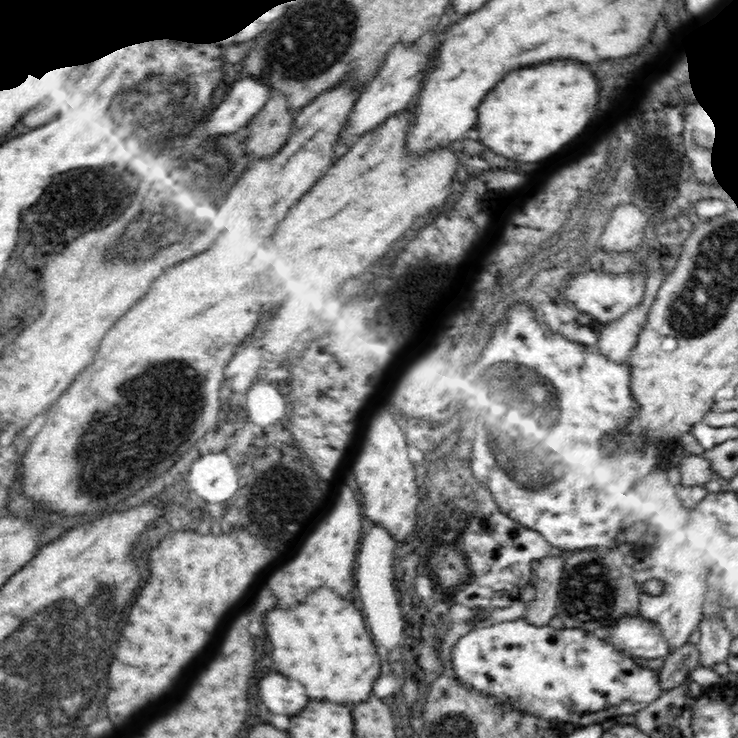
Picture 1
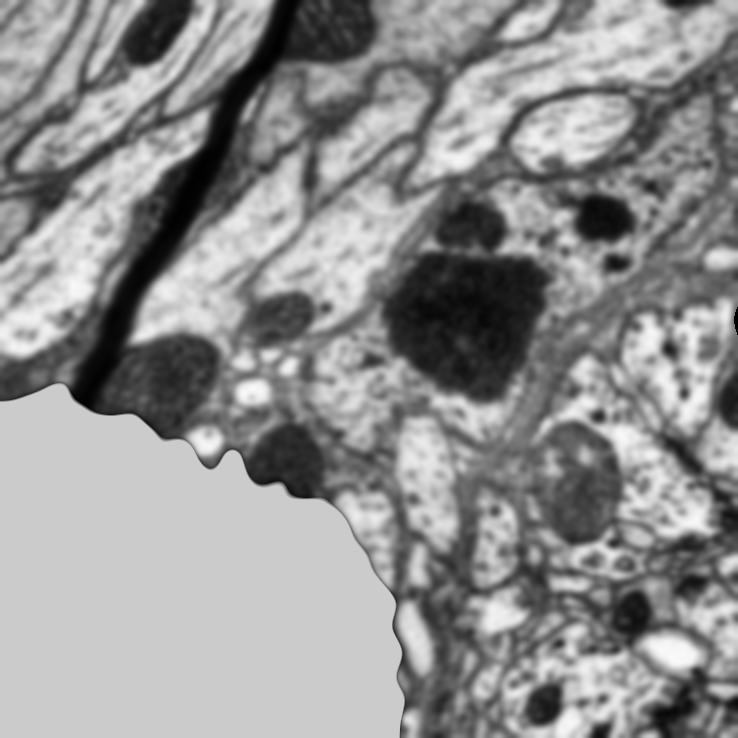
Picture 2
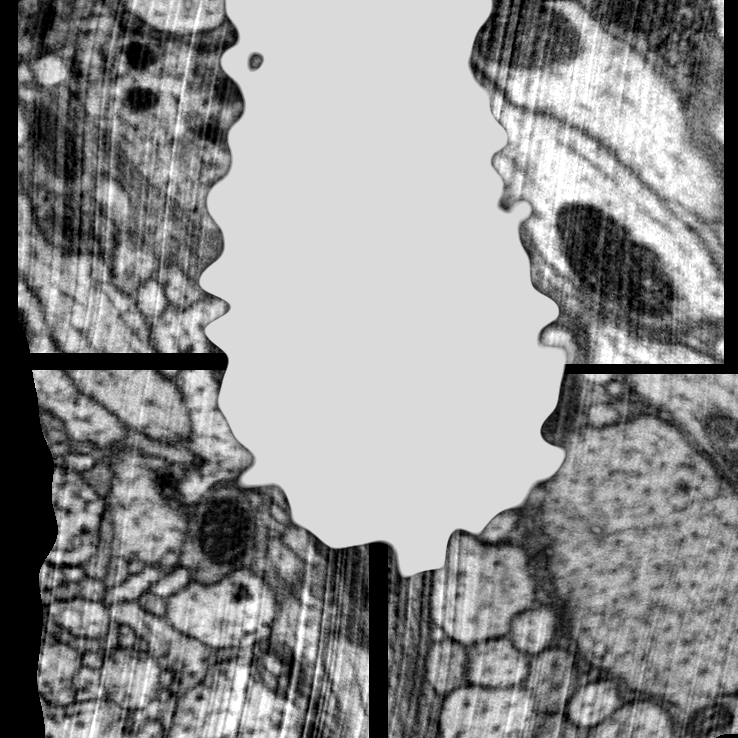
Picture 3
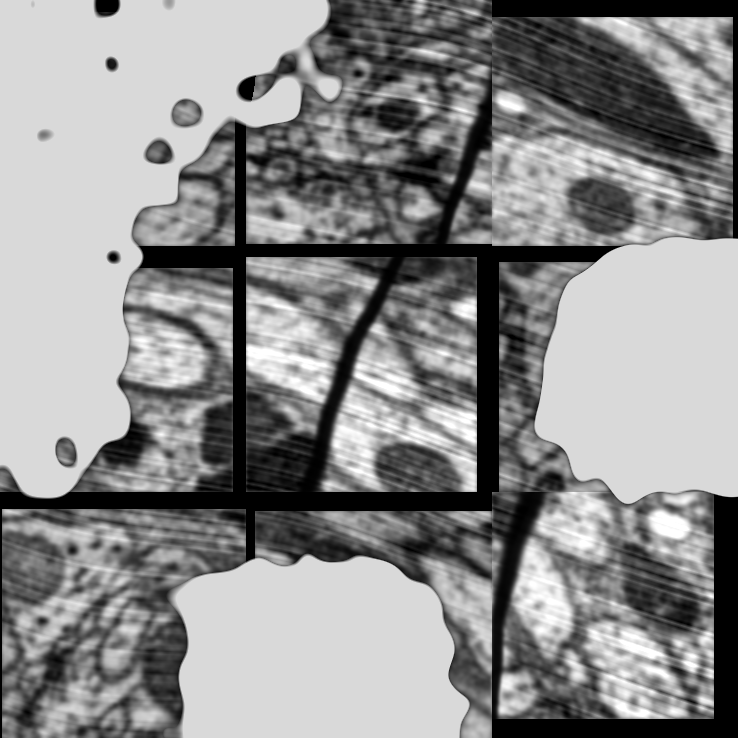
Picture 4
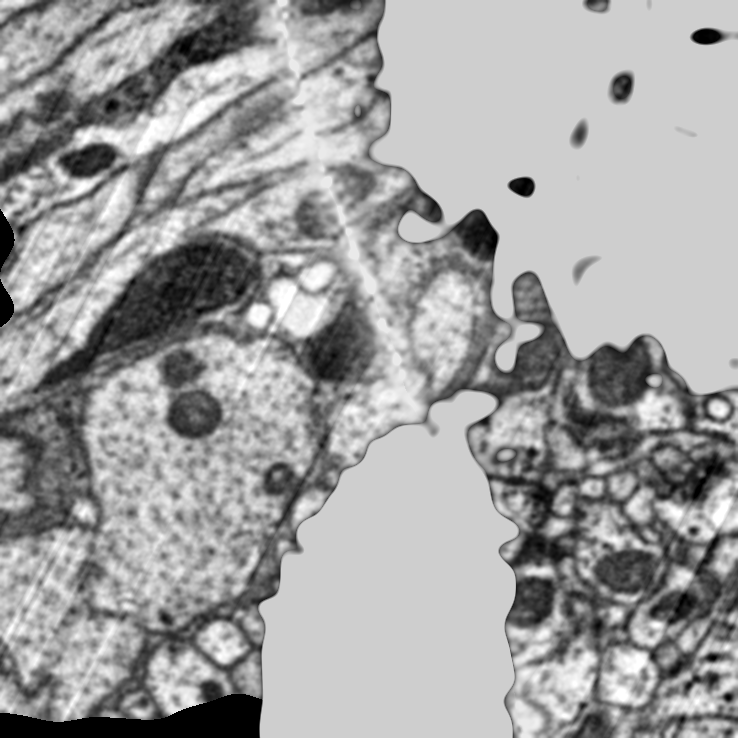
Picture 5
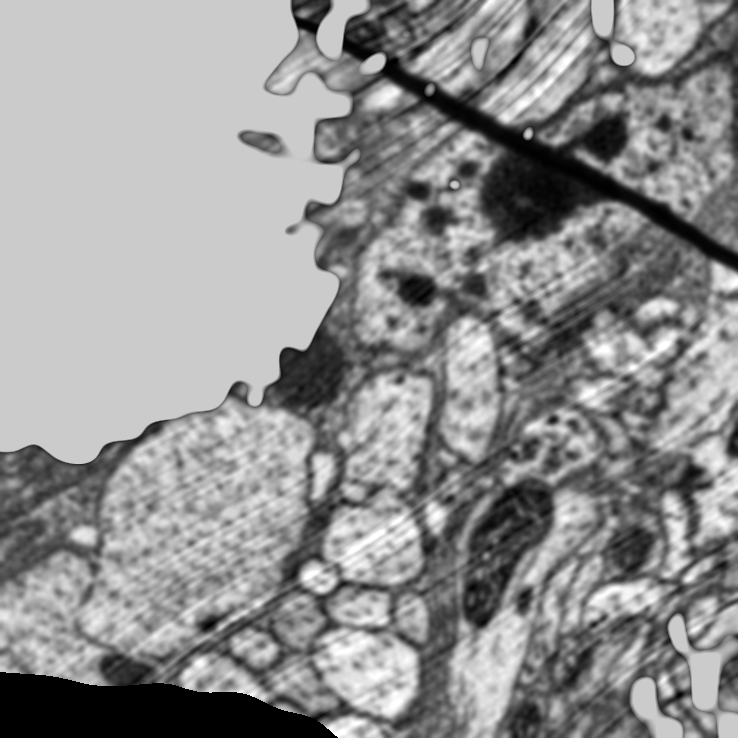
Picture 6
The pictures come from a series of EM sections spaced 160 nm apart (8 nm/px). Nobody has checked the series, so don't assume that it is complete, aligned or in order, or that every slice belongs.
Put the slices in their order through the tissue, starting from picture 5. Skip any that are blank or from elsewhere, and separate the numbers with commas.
5, 4, 2, 1, 3, 6

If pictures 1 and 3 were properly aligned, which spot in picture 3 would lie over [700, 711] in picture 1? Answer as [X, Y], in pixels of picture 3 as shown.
[142, 663]

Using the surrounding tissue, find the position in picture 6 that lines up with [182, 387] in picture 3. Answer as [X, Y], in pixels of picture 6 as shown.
[687, 372]

